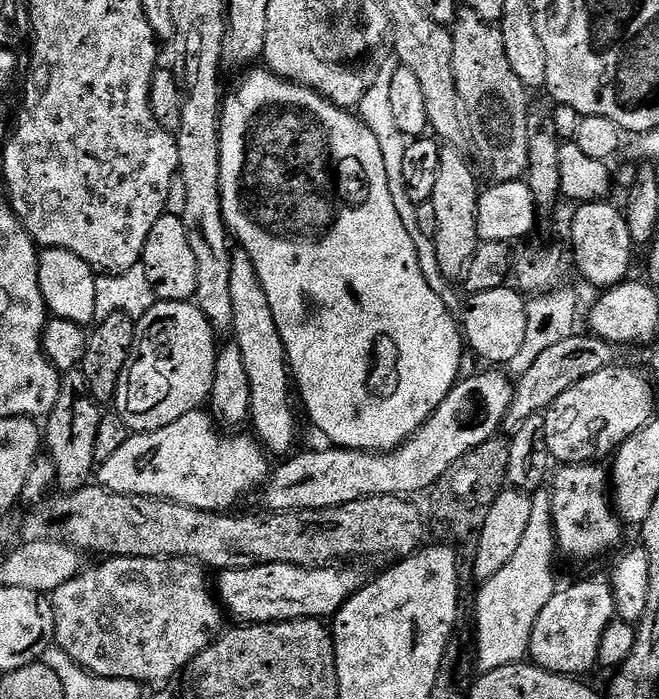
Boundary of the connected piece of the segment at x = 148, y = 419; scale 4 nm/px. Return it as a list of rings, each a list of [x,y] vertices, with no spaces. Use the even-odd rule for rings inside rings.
[[[157,300],[136,325],[136,347],[128,361],[114,401],[115,415],[126,422],[129,433],[157,432],[170,422],[178,422],[186,414],[197,411],[209,403],[214,386],[214,366],[218,351],[218,333],[195,303],[187,300]]]

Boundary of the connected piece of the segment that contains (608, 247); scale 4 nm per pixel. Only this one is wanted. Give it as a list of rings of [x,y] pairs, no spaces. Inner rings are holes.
[[[584,202],[579,205],[574,215],[573,236],[570,241],[570,254],[574,259],[574,266],[581,274],[599,290],[615,288],[617,284],[625,283],[629,279],[628,271],[632,268],[632,235],[628,229],[628,218],[623,211],[620,212],[609,202]]]

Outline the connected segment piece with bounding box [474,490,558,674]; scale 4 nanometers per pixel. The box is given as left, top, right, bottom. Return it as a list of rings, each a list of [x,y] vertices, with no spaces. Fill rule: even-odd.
[[[541,490],[532,496],[530,526],[526,526],[526,535],[522,537],[514,558],[510,558],[494,578],[479,585],[474,641],[477,673],[519,664],[529,655],[534,622],[538,622],[538,614],[542,614],[546,602],[550,602],[558,590],[558,583],[552,577],[552,559],[555,556],[558,556],[558,549],[552,525],[552,493]]]

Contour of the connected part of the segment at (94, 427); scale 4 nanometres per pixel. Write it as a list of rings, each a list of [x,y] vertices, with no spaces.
[[[83,371],[63,373],[58,402],[54,402],[54,410],[46,417],[46,452],[56,467],[56,488],[61,493],[77,492],[89,487],[91,480],[88,479],[91,476],[93,479],[97,467],[94,438],[98,436],[101,415],[101,405],[90,394]]]

